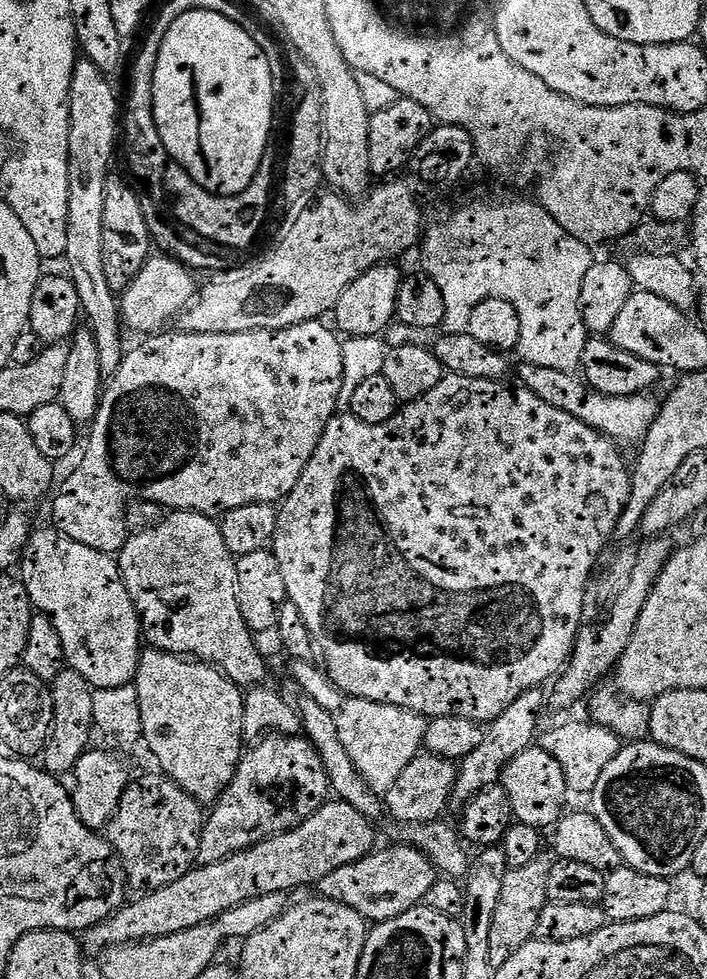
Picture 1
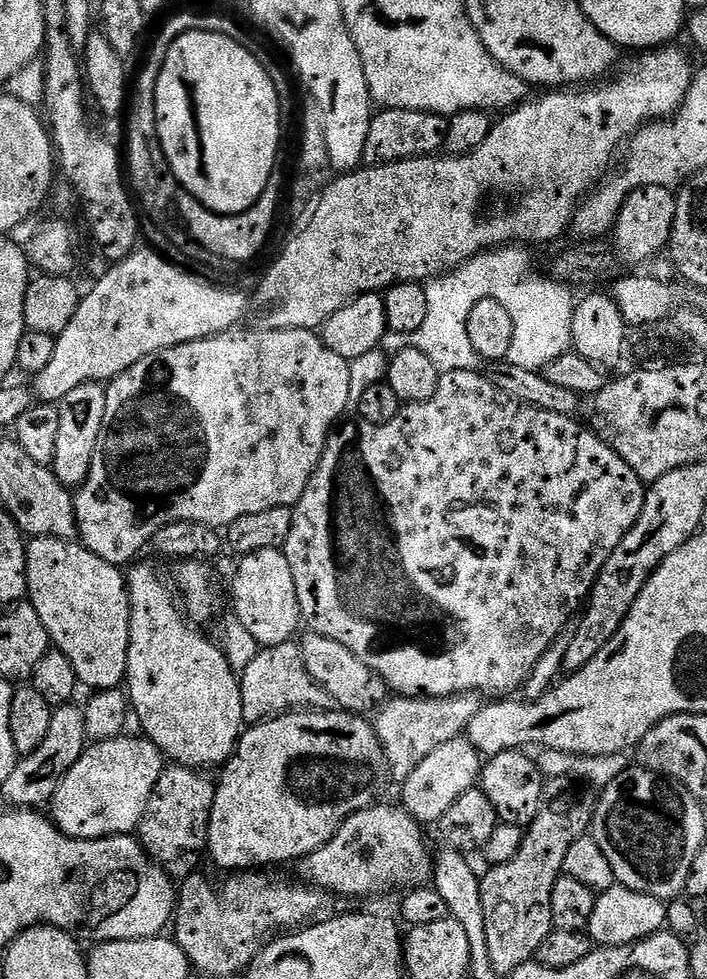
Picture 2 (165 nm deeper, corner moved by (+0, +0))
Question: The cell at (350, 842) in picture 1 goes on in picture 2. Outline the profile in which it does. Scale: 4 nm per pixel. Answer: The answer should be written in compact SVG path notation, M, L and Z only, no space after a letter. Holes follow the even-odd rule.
M377 802L371 808L363 808L348 816L324 846L303 856L298 862L299 879L317 890L337 892L340 896L384 896L387 892L400 894L425 887L433 879L434 852L428 849L423 831L420 821L414 819L407 808Z

